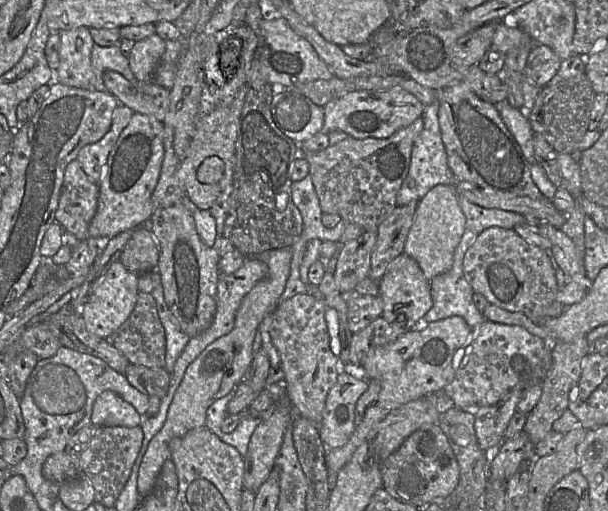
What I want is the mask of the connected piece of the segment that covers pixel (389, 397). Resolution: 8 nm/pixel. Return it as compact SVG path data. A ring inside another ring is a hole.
M455 315L430 322L421 330L411 329L394 342L369 350L360 365L365 372L365 379L378 380L381 390L377 400L367 408L363 421L356 427L349 441L339 448L325 448L330 488L334 486L337 474L351 460L369 432L391 411L428 393L444 389L453 381L453 358L457 350L466 343L471 329L462 316Z

